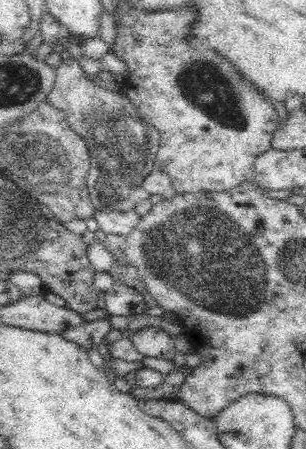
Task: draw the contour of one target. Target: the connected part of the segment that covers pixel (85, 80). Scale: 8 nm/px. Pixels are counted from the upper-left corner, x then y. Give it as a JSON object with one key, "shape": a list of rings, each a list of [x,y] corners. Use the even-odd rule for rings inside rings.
{"shape":[[[65,59],[55,68],[55,84],[46,101],[61,111],[71,130],[79,134],[87,146],[90,168],[85,177],[95,209],[101,211],[133,210],[151,196],[143,188],[144,177],[154,169],[160,148],[160,134],[140,116],[124,89],[110,91],[96,85],[97,77],[89,77],[79,61]]]}

